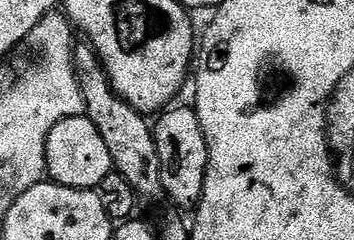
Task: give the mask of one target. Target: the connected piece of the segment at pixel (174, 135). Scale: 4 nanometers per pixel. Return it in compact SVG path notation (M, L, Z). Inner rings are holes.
M179 104L165 109L155 119L152 126L152 139L158 152L160 188L163 197L166 196L174 205L191 211L200 205L208 167L206 136L202 132L202 124L198 120L195 109L191 105L179 106Z

